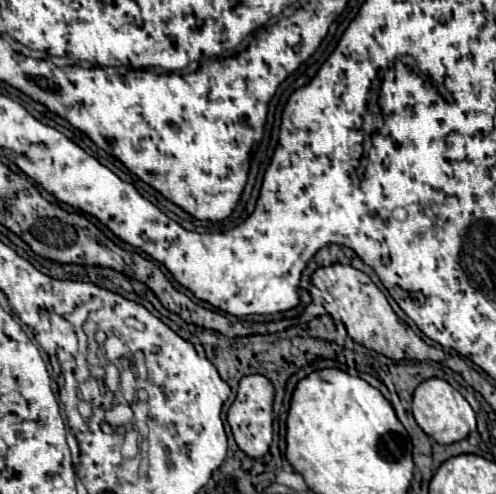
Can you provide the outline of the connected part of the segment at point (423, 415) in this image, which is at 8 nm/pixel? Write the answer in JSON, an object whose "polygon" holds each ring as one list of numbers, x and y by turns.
{"polygon":[[428,378,414,390,412,414,418,422,418,426,438,444,452,444,452,442,464,440,464,438,468,438,470,432,476,430,474,410,470,408,466,398,442,378]]}

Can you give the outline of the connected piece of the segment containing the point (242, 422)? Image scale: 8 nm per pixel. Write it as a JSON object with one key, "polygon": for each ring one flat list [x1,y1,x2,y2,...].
{"polygon":[[250,374,240,380,236,400,228,410,228,424,232,428,238,448,254,460,262,458,272,444,272,402,274,402,272,384,260,374]]}

